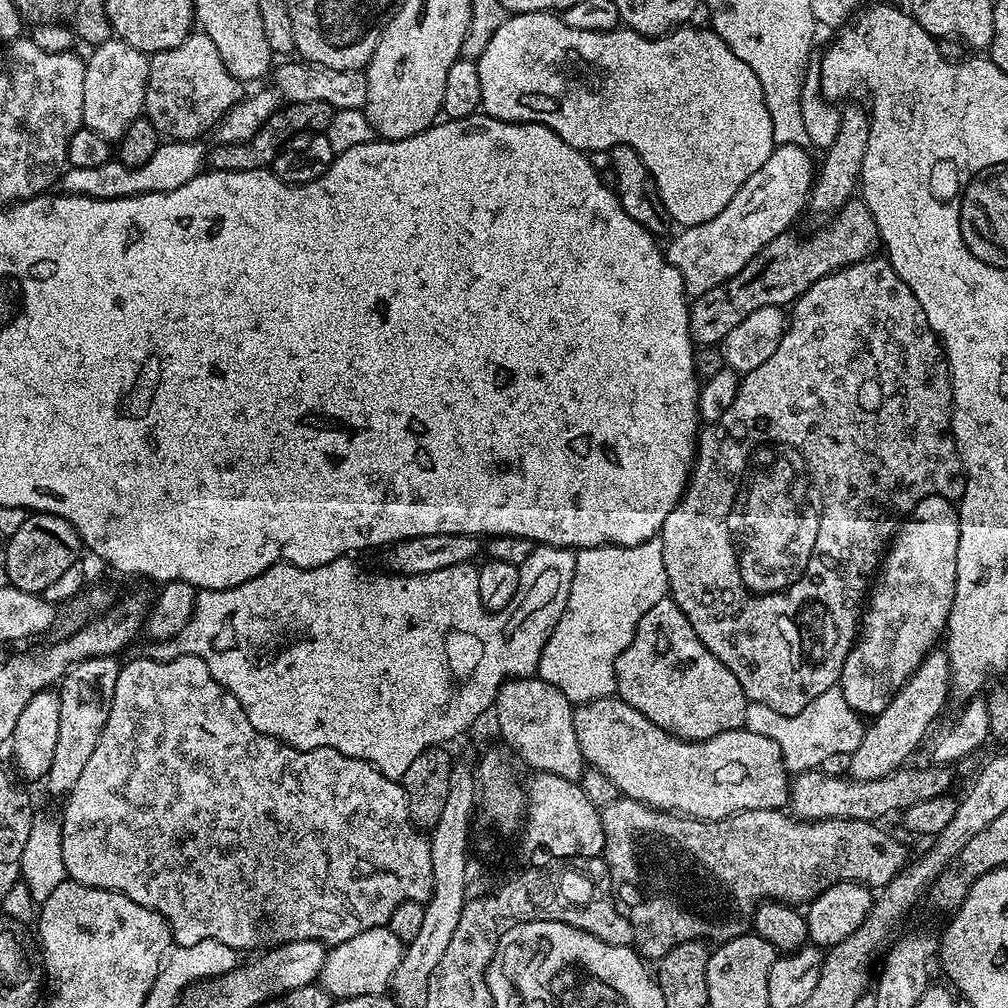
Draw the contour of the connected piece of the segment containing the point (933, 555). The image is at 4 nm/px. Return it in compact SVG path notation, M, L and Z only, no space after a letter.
M931 496L918 502L916 512L919 514L901 523L890 541L890 547L878 572L878 579L871 585L856 642L842 666L839 687L845 695L846 702L864 718L874 718L879 712L886 710L886 706L890 706L894 694L902 690L902 686L912 677L914 670L918 670L918 666L927 658L928 653L937 647L936 639L939 636L941 639L945 635L950 610L954 606L960 533L959 511L954 507L953 501L941 496Z

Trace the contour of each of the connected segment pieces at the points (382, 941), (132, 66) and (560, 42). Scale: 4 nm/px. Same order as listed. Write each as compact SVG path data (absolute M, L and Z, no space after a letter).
M387 926L371 928L354 934L341 944L327 949L318 983L336 1000L359 996L383 996L389 991L394 970L402 962L405 945Z
M115 38L95 45L91 52L92 57L89 55L84 65L86 90L82 102L83 127L102 134L110 142L116 142L126 126L130 126L130 122L137 120L143 113L149 57Z
M517 12L509 15L502 26L498 26L494 38L486 45L486 50L475 61L479 85L481 87L481 104L487 115L498 118L499 120L508 120L512 124L541 124L554 134L558 134L570 146L574 146L580 152L593 154L592 152L604 152L617 148L619 144L630 146L642 158L646 170L654 178L658 186L658 194L662 198L662 206L666 206L669 217L676 220L680 226L689 228L702 222L710 222L714 214L721 210L726 210L726 202L738 194L742 182L754 174L754 170L759 170L762 162L770 158L772 151L777 148L774 142L774 125L770 123L770 110L766 110L766 98L762 94L762 86L758 86L758 77L734 50L722 42L722 38L711 27L688 28L692 26L681 26L673 28L671 32L664 33L663 36L643 36L641 32L635 32L634 29L627 26L612 28L608 32L591 32L590 30L571 29L570 26L559 15L551 12Z

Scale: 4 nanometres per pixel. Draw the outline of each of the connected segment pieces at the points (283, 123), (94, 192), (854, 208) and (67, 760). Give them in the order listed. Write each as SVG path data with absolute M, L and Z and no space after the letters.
M294 102L293 104L285 103L276 109L273 116L264 123L258 131L249 139L238 142L237 144L215 145L216 149L211 149L210 164L213 169L223 170L225 172L245 172L246 170L258 170L259 168L267 169L274 162L274 158L293 138L303 137L305 134L323 134L330 126L330 118L333 109L326 102Z
M173 140L162 142L150 162L142 162L142 166L131 168L118 159L102 162L102 166L78 166L68 168L63 173L63 191L73 196L98 198L99 200L113 200L127 196L141 196L142 194L162 194L170 190L178 190L178 186L186 186L195 176L200 175L206 164L206 148L200 140Z
M863 199L848 200L829 220L832 221L825 228L801 240L792 232L774 238L726 284L719 284L706 294L695 297L688 311L693 343L701 347L719 345L747 314L763 306L784 308L791 305L797 297L810 290L818 278L869 259L875 253L872 251L881 247L878 226Z
M99 656L75 664L65 673L59 683L59 701L61 717L58 720L58 741L54 746L54 757L46 777L49 792L54 796L65 797L78 782L87 759L94 754L94 749L105 729L113 704L115 683L120 673L121 661L116 656Z

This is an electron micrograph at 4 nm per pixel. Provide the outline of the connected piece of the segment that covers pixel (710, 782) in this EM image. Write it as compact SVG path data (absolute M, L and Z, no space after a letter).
M616 696L581 704L573 711L572 717L585 765L604 774L621 797L648 804L659 812L689 816L691 820L721 820L739 812L767 808L780 810L789 803L790 771L784 753L774 739L749 732L745 727L719 732L705 740L682 740L659 728L646 718L646 714L634 710L634 706Z

